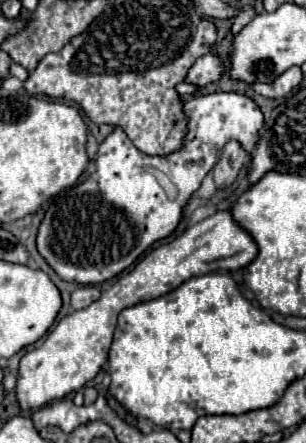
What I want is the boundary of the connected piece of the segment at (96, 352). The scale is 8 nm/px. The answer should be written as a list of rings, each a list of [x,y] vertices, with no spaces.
[[[229,209],[215,211],[207,219],[189,227],[175,241],[157,247],[143,261],[139,261],[129,273],[121,275],[107,291],[101,293],[101,299],[89,307],[75,311],[63,317],[55,329],[47,335],[39,349],[29,351],[19,365],[17,397],[23,407],[41,407],[53,399],[61,399],[71,391],[79,391],[85,383],[95,379],[101,367],[107,361],[109,347],[113,341],[113,331],[117,317],[125,307],[157,299],[165,293],[179,287],[195,275],[205,275],[217,269],[239,271],[253,263],[259,247],[255,239],[233,219]]]

